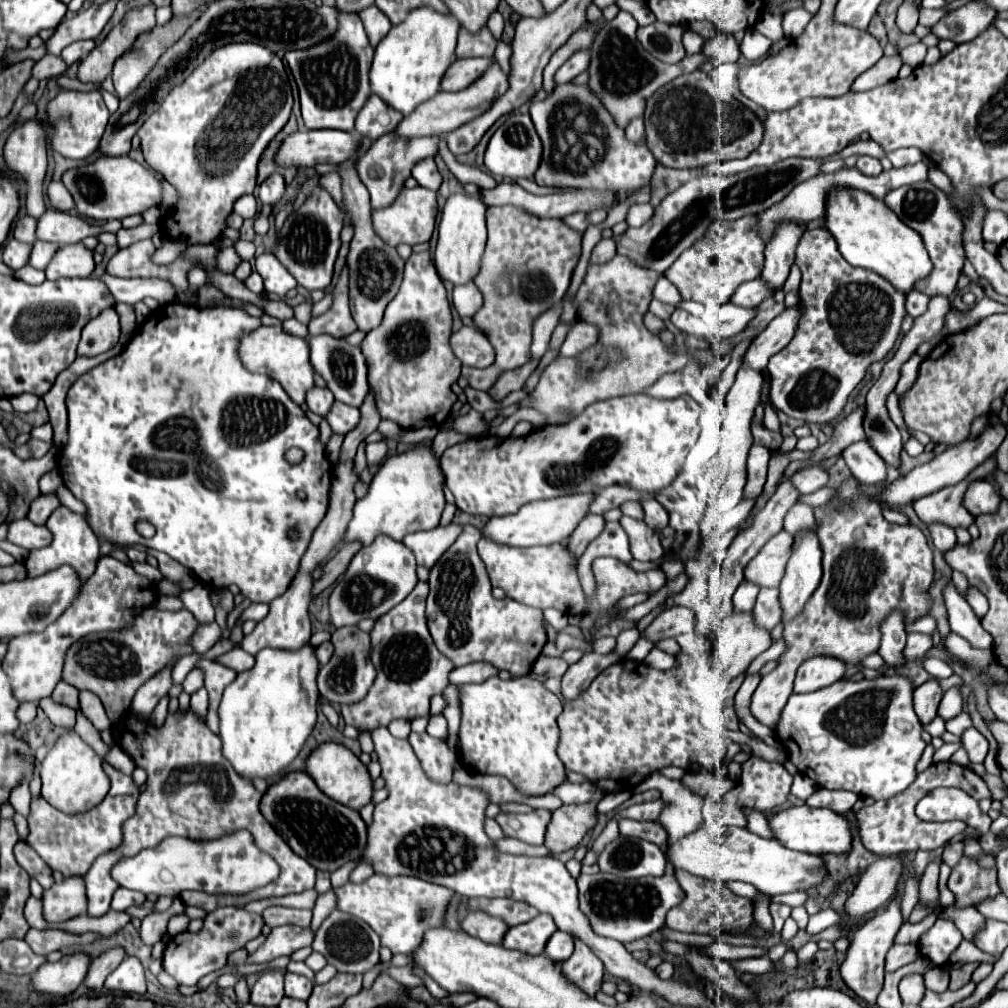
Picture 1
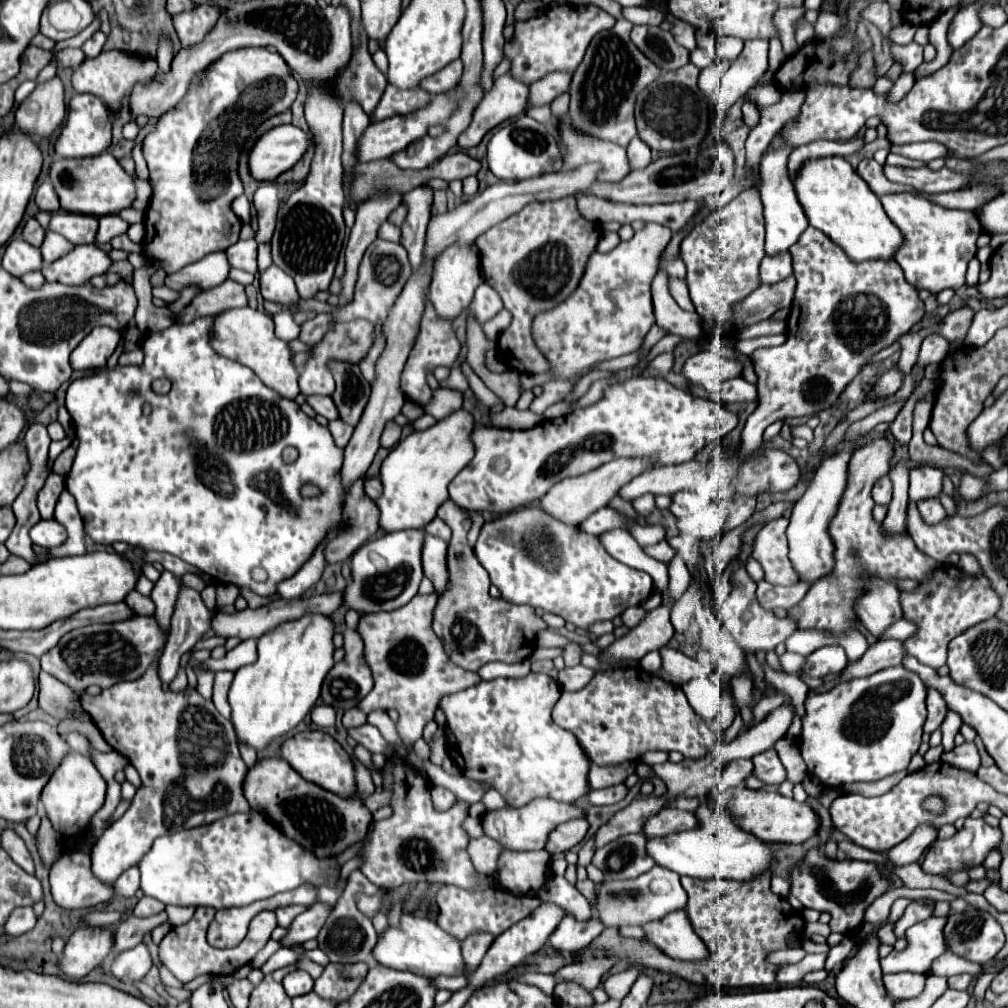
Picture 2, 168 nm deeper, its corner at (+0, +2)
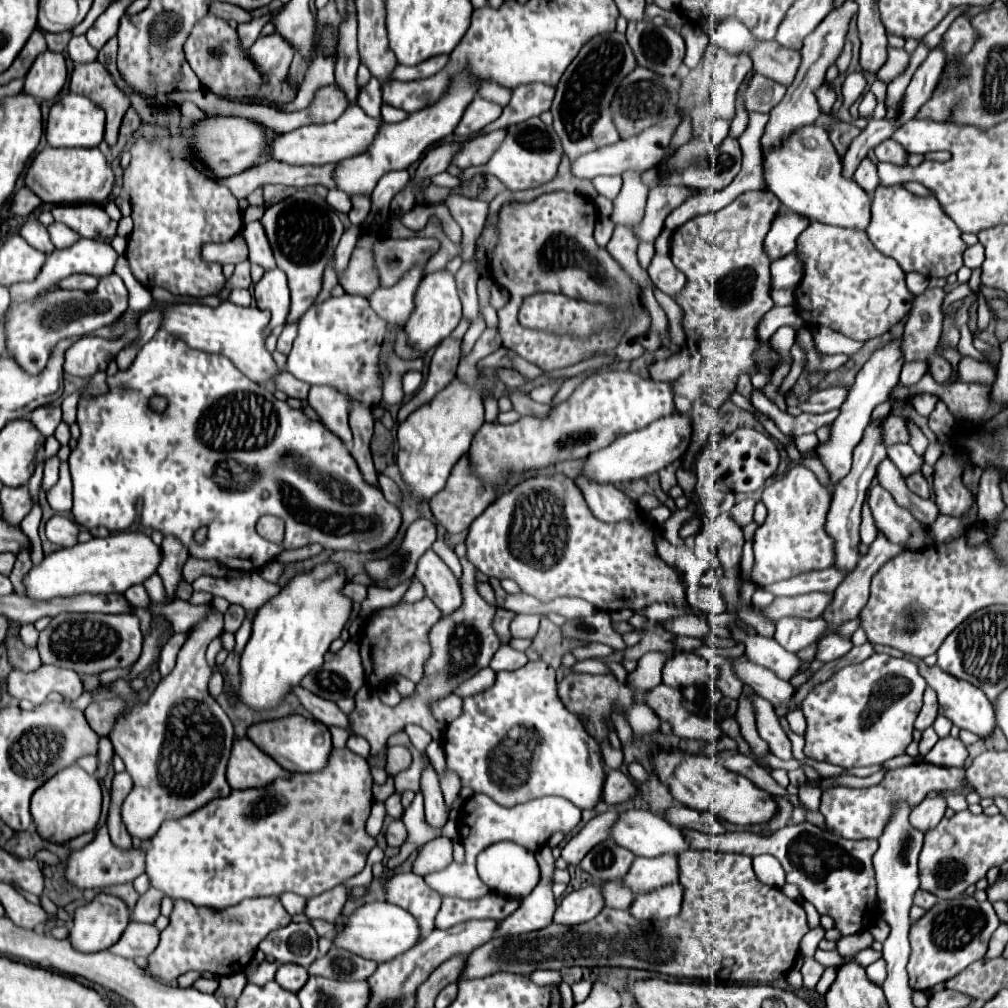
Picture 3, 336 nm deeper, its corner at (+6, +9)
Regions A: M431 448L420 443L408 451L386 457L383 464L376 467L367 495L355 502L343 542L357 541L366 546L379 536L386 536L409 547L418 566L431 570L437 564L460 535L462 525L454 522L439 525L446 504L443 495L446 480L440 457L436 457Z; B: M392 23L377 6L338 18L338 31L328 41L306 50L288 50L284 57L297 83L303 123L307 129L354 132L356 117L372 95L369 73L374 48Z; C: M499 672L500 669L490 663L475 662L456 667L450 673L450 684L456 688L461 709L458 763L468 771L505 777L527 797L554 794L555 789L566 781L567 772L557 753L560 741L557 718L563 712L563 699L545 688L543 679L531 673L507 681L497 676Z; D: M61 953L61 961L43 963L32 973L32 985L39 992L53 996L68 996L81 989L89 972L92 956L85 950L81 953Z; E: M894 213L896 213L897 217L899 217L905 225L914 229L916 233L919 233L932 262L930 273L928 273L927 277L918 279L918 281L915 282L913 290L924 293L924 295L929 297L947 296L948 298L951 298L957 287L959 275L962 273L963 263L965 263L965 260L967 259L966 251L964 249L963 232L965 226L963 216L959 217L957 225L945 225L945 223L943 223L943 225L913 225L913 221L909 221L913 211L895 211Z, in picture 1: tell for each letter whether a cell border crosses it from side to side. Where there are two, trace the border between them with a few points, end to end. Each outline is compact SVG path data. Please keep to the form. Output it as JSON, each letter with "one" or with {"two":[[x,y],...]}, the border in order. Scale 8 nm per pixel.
{"A":{"two":[[438,526],[410,532],[402,540]]},"B":{"two":[[358,14],[369,44],[373,48]]},"C":{"two":[[496,676],[491,676],[483,682],[461,683],[456,688]]},"D":"one","E":"one"}

